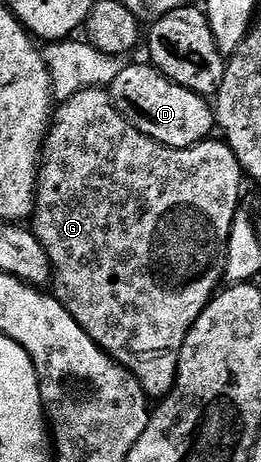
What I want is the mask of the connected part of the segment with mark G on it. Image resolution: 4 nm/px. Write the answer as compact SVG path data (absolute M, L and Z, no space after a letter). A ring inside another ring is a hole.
M101 86L86 87L82 91L77 91L74 95L67 99L61 100L57 104L56 110L53 112L50 120L50 126L46 132L46 141L42 145L42 157L38 168L38 194L34 197L34 214L32 216L32 230L34 236L40 241L40 245L44 245L44 249L50 258L50 266L52 268L52 294L55 299L59 299L68 309L68 313L72 313L74 320L79 323L84 330L92 337L92 341L96 341L98 346L102 348L106 354L111 355L117 363L121 363L126 370L138 378L138 383L143 391L151 400L158 401L169 395L170 390L174 388L174 382L178 376L178 358L182 352L184 341L188 337L188 333L192 329L192 325L196 321L196 317L200 317L202 310L207 307L210 300L214 298L219 290L220 284L224 279L226 269L226 250L228 249L228 241L232 233L232 225L235 217L238 216L240 204L238 198L242 195L242 179L244 180L244 172L238 163L238 158L234 155L233 149L224 141L207 141L205 143L197 143L194 147L169 147L163 143L158 143L154 139L150 139L140 129L136 129L129 119L124 118L117 108L114 107L114 100L110 98L109 90L103 89Z

